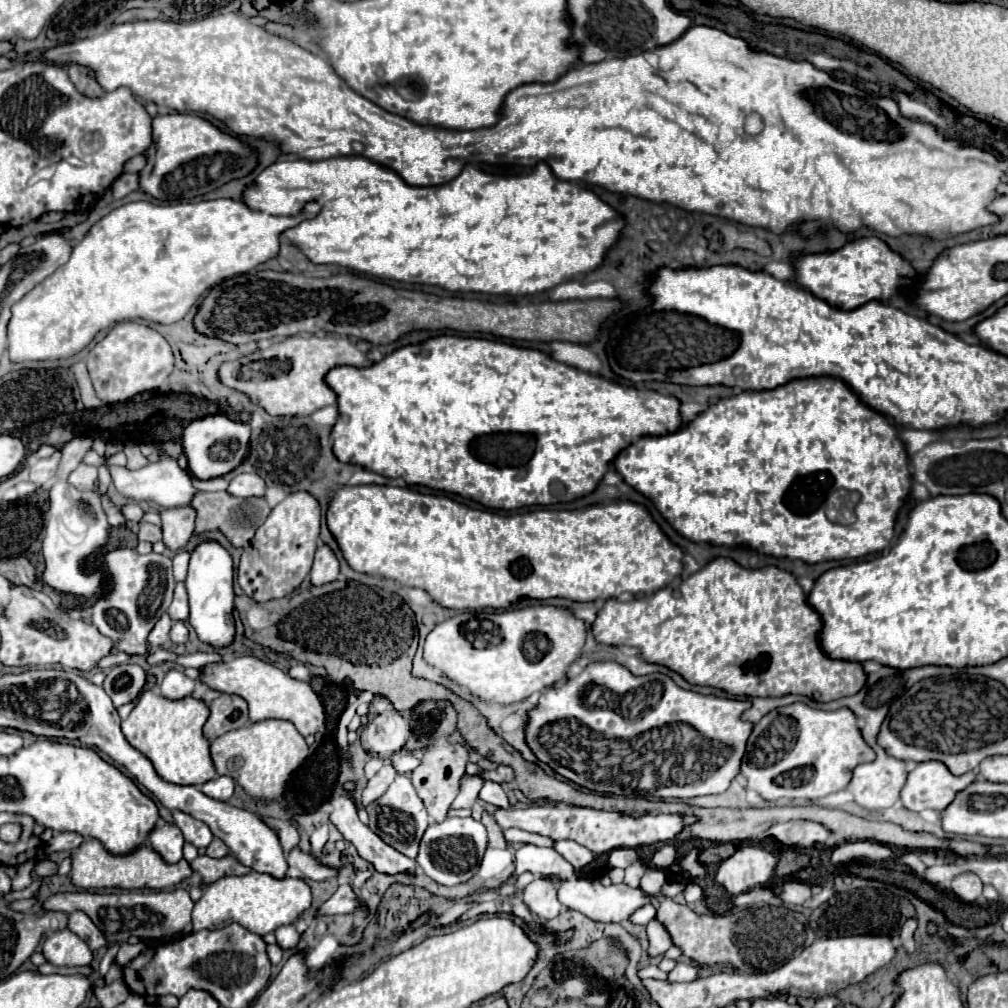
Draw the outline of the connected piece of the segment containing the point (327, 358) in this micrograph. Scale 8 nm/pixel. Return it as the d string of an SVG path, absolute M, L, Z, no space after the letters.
M295 335L263 351L227 361L219 367L217 379L225 387L239 391L251 399L251 403L263 407L269 415L311 415L313 411L335 405L335 393L325 385L323 377L329 369L337 365L371 365L367 355L359 351L347 337L335 335Z

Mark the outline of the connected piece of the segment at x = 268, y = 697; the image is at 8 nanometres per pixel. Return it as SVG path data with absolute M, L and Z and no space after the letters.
M237 657L231 661L203 665L199 667L199 681L219 693L239 695L241 699L245 699L249 707L249 719L253 723L265 719L285 719L291 721L297 731L309 729L309 735L325 731L325 711L309 683L289 677L275 665L259 661L257 657Z

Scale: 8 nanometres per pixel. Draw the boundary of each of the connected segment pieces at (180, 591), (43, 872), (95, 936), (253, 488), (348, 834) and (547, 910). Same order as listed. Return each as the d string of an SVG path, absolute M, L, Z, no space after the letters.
M177 583L175 587L175 597L173 597L173 603L169 607L169 617L173 621L187 621L189 619L189 605L187 605L187 591L185 591L185 585L183 583Z
M45 859L45 861L39 861L39 863L35 865L35 873L37 873L37 877L55 875L55 871L57 871L57 865L55 865L53 861L49 861L49 859Z
M75 911L75 913L69 915L67 927L69 927L75 935L79 935L79 937L91 947L91 951L95 951L95 949L99 949L99 947L105 945L103 933L93 925L93 921L89 921L89 917L85 917L85 913L81 913L81 911Z
M241 473L229 481L229 487L225 489L227 493L235 497L263 497L265 495L265 481L257 477L257 473Z
M335 797L333 801L335 811L331 813L333 825L341 831L341 835L355 845L357 853L369 861L375 871L385 875L397 875L397 873L415 873L417 861L405 857L403 853L397 853L397 849L385 845L381 837L377 837L367 825L363 825L357 817L355 805L347 797Z
M537 877L525 887L523 901L539 919L553 919L561 913L561 903L557 901L557 893L553 893L553 883L543 877Z

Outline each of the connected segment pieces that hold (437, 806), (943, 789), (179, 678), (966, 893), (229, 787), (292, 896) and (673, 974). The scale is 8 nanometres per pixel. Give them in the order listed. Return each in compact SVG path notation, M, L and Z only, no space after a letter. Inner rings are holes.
M441 737L431 747L421 751L421 765L413 771L411 781L435 823L441 823L447 817L447 811L459 793L459 781L461 781L461 775L465 773L467 755L469 755L469 749L465 749L465 745L451 743L449 737Z
M923 761L909 771L901 789L901 803L911 811L945 809L953 801L953 793L965 789L969 781L977 777L977 771L953 775L941 761Z
M169 671L165 675L165 679L161 681L159 693L161 693L161 697L171 699L171 701L185 699L185 697L195 693L195 681L185 677L183 671Z
M961 873L957 877L953 877L951 881L951 889L963 899L963 901L977 901L981 897L981 879L975 873Z
M217 777L201 785L201 793L217 801L229 801L233 795L233 789L235 789L235 781L231 777Z
M247 873L241 877L223 877L203 889L201 899L193 907L191 931L217 929L229 923L239 923L247 931L263 937L275 929L293 923L301 913L311 907L311 889L303 879L285 877L285 881L273 881L265 873Z
M677 961L675 969L667 973L667 979L669 979L671 983L693 981L693 979L697 979L697 967L695 967L695 965L689 965L689 963L683 963L683 961Z

